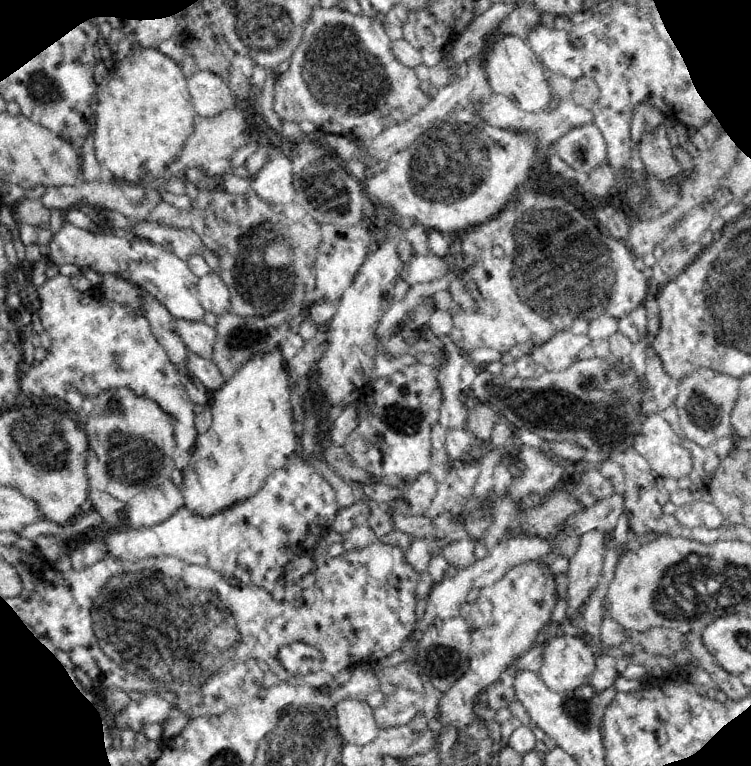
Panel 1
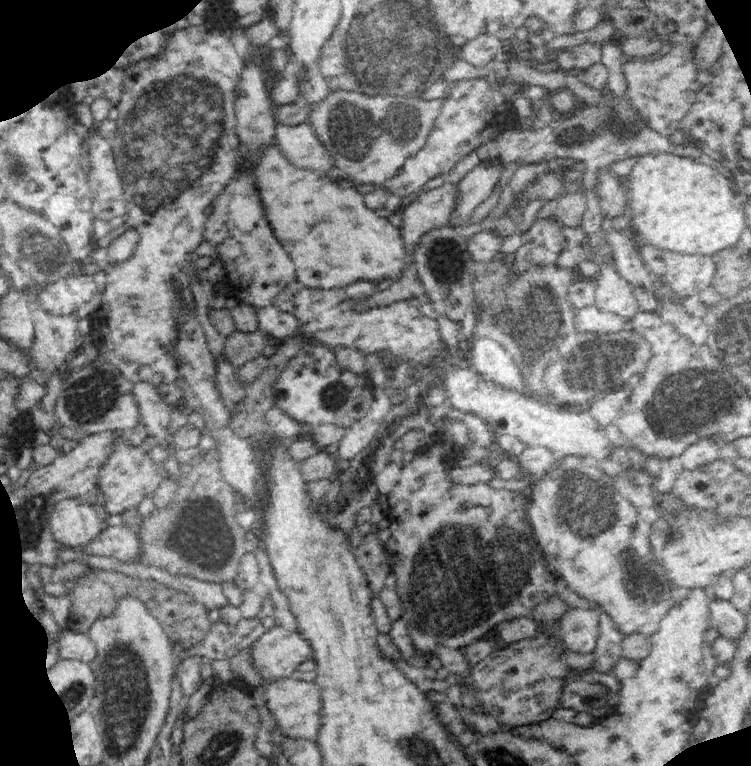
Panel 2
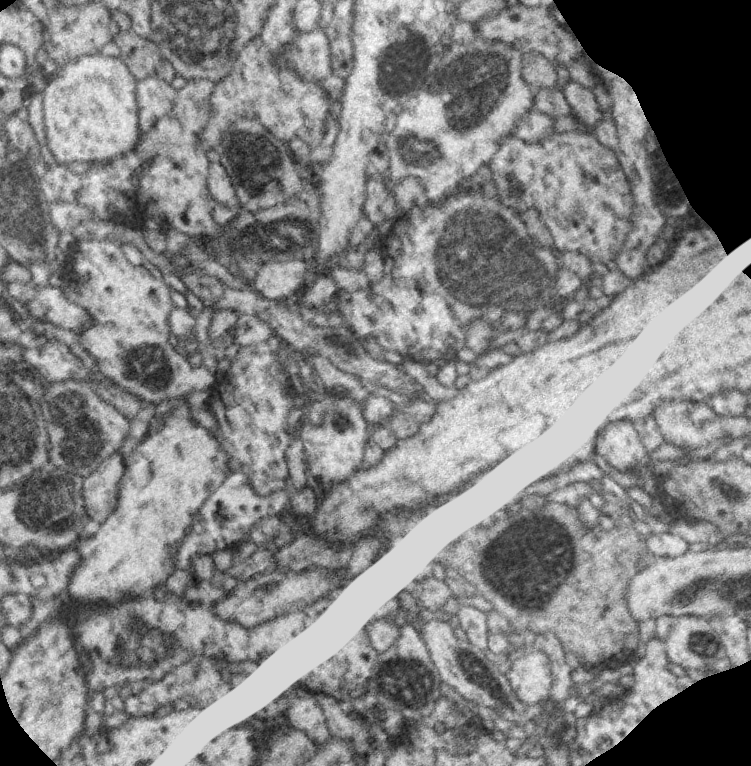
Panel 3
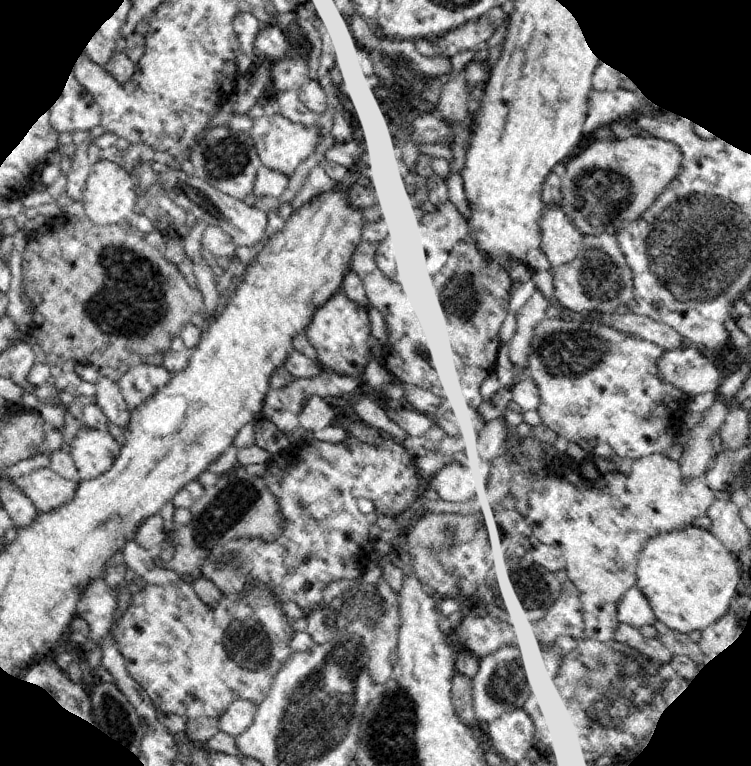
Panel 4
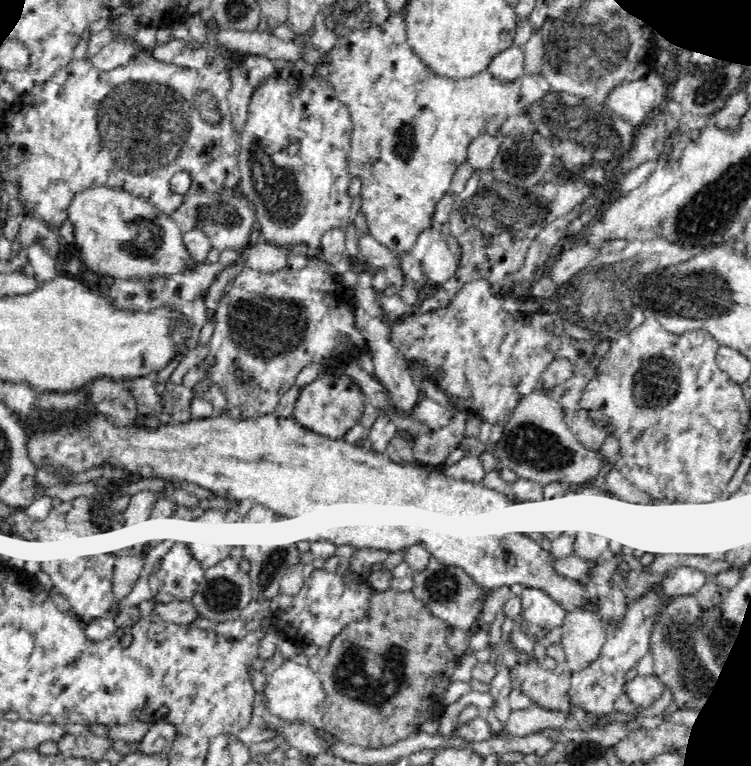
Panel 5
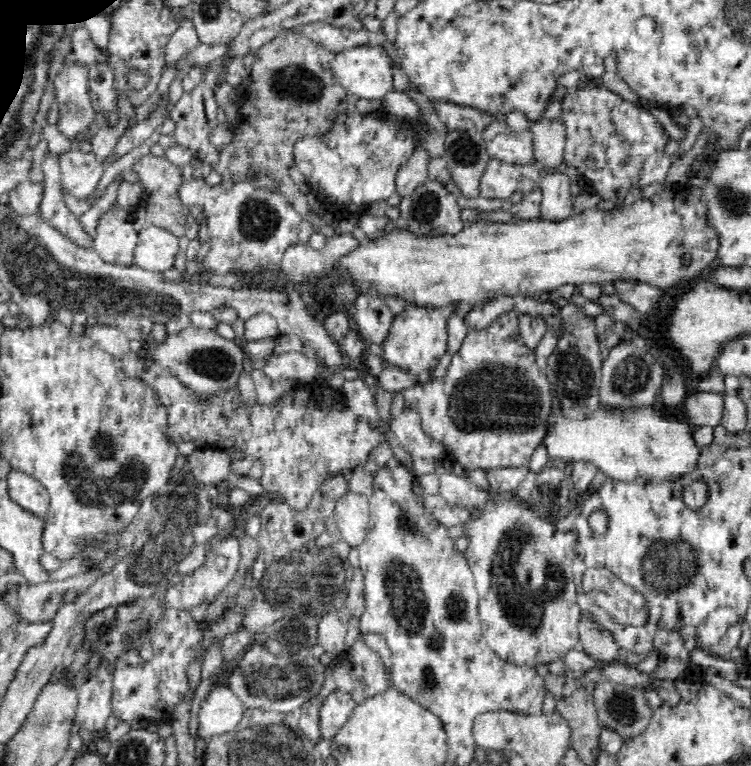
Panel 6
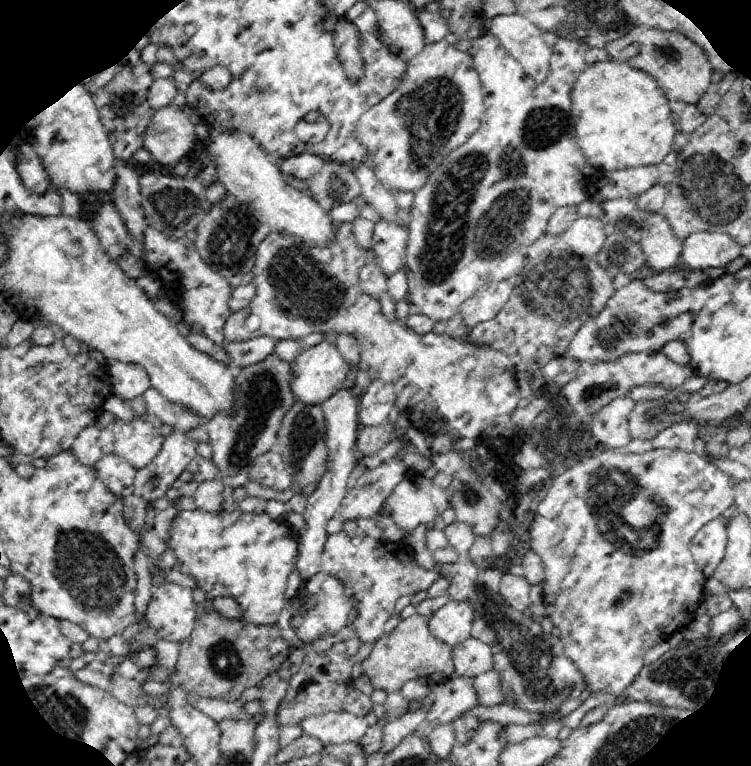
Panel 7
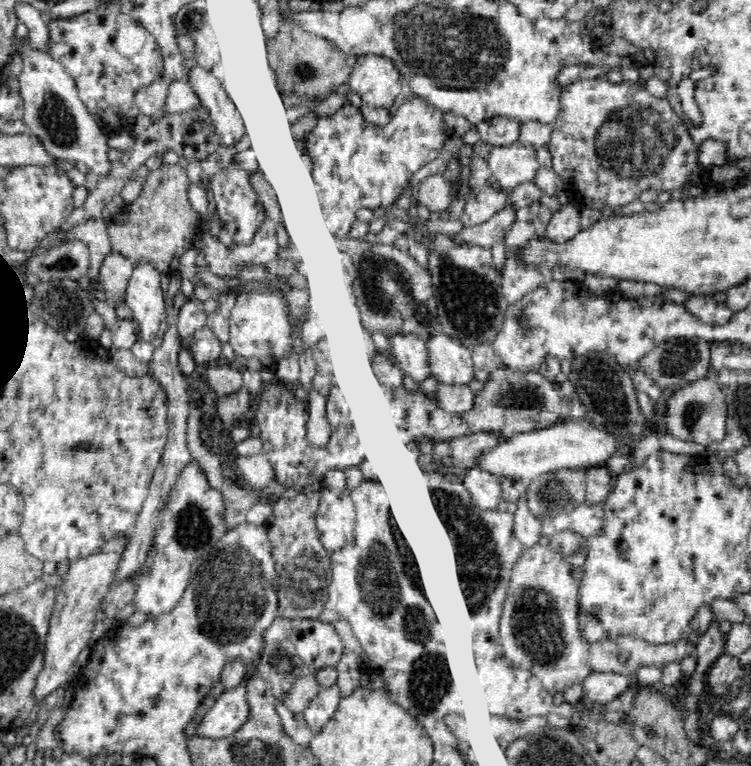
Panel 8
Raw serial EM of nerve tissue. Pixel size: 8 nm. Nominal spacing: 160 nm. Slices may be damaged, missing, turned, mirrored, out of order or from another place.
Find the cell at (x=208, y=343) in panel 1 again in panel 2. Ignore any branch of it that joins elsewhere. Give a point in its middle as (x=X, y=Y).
(x=472, y=190)

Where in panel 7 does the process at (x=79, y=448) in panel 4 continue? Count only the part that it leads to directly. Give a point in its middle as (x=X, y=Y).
(x=450, y=623)

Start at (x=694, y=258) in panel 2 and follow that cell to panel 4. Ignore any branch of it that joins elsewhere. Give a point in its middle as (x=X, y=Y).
(x=636, y=611)

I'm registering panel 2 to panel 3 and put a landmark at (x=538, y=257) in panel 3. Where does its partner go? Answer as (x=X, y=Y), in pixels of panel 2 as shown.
(x=469, y=618)

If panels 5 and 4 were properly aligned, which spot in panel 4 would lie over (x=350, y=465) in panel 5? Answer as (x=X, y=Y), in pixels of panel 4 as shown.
(x=284, y=330)

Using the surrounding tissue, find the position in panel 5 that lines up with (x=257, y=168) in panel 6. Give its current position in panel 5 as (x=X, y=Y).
(x=428, y=631)

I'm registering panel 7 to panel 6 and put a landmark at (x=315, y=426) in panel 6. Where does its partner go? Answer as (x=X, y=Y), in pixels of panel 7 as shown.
(x=449, y=394)

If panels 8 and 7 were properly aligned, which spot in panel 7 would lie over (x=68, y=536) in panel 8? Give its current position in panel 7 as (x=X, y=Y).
(x=688, y=481)

